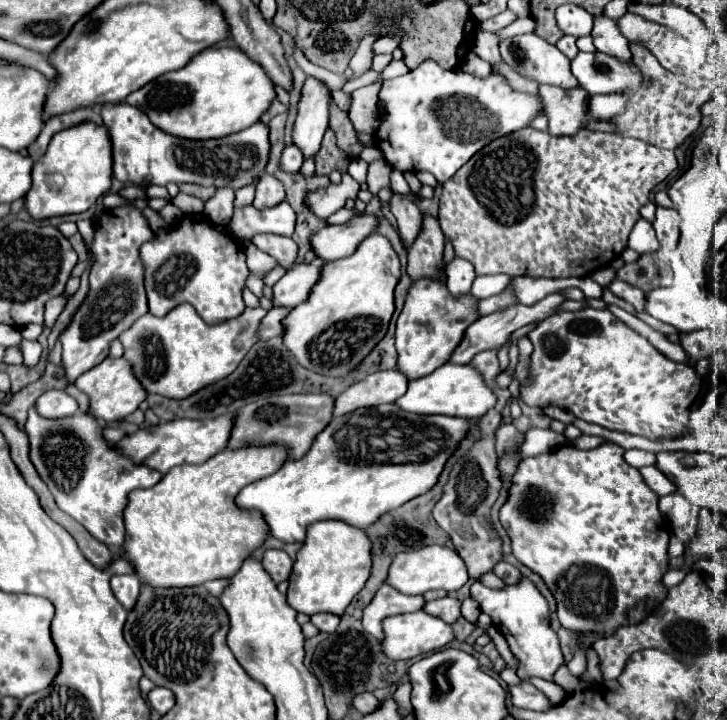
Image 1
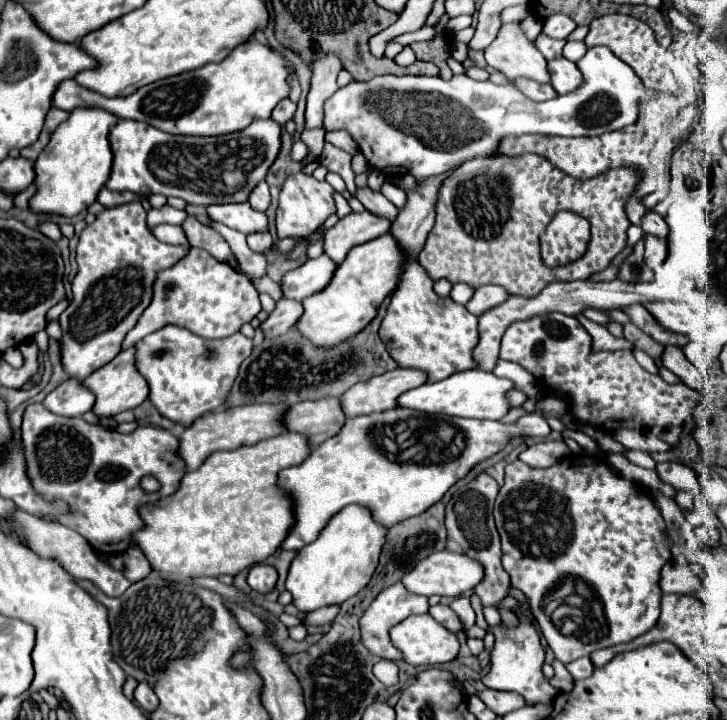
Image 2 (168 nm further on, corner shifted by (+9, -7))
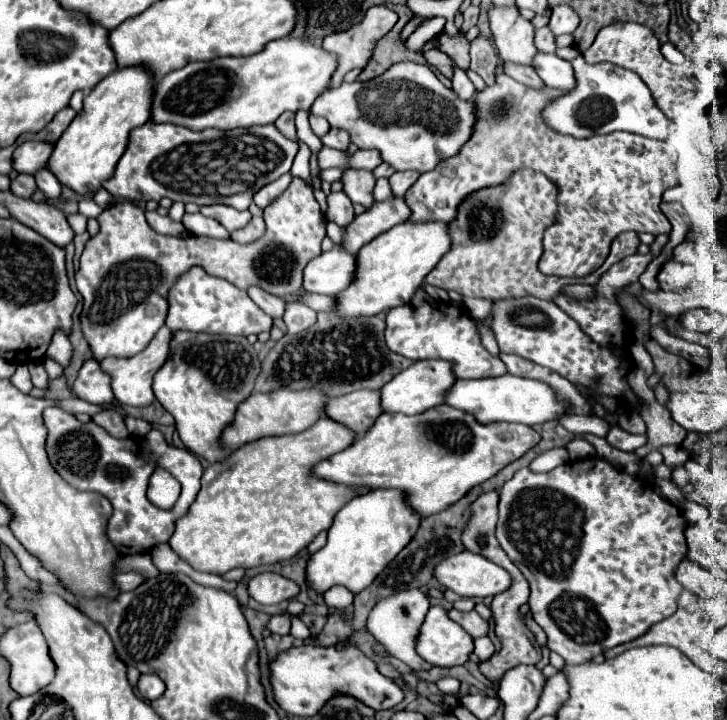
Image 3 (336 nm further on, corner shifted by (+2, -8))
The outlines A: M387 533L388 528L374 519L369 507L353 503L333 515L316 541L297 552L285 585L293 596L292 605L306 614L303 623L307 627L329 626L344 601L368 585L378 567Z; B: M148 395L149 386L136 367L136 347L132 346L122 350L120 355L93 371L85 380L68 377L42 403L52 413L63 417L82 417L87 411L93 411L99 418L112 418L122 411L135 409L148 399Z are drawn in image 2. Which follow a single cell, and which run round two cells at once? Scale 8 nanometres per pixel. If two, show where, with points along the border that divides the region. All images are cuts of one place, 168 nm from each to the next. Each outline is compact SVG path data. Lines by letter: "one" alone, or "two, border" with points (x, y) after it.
A: two, border (339, 606), (337, 604), (326, 604), (306, 614)
B: two, border (84, 380), (83, 383), (95, 398), (92, 410)

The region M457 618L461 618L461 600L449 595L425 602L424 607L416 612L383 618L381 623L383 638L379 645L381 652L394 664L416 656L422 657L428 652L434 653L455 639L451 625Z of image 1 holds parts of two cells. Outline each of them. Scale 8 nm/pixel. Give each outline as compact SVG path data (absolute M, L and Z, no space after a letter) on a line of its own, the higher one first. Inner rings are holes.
M447 595L432 602L425 602L421 611L437 616L444 620L444 622L452 625L457 618L461 618L461 600Z
M421 610L383 618L381 628L383 631L383 638L380 641L379 647L381 647L383 655L389 658L394 664L402 660L409 660L416 656L422 657L423 654L427 654L428 652L434 653L434 651L446 647L450 641L455 639L451 624Z

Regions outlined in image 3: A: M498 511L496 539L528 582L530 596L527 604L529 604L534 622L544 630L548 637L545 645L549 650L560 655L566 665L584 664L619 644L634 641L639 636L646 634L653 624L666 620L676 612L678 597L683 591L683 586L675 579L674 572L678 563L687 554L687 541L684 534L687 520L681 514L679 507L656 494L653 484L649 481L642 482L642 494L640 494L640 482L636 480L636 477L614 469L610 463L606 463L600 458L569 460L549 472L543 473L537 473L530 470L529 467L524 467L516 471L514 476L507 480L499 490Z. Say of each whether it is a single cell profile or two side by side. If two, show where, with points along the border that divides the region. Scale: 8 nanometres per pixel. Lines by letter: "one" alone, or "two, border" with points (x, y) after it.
A: one

